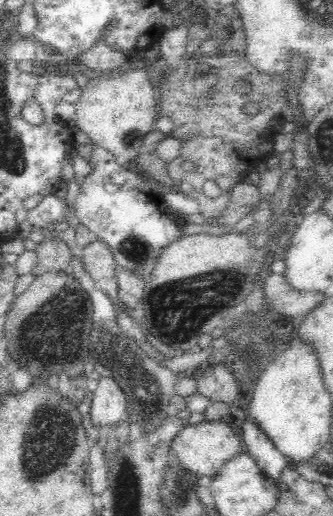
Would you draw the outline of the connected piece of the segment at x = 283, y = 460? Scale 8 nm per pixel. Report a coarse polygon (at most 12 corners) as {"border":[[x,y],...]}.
{"border":[[246,412],[242,443],[274,481],[289,463]]}

